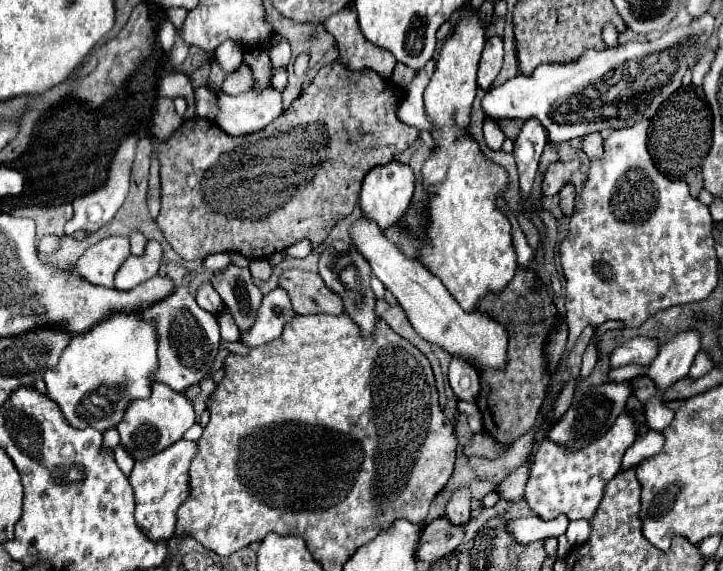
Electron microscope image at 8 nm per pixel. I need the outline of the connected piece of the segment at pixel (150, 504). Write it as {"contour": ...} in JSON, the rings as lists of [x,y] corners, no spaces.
{"contour":[[[180,440],[172,444],[170,448],[162,450],[160,454],[150,456],[148,460],[134,462],[134,468],[128,478],[128,482],[134,488],[134,500],[136,500],[134,518],[138,528],[150,540],[168,540],[174,534],[176,512],[184,504],[184,500],[190,496],[188,466],[192,464],[192,456],[196,456],[196,442]]]}

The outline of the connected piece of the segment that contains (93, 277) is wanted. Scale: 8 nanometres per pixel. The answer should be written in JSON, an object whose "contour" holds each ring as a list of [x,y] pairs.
{"contour":[[[108,236],[90,246],[76,262],[76,270],[82,278],[96,286],[112,288],[114,276],[122,262],[130,256],[130,244],[126,236]]]}

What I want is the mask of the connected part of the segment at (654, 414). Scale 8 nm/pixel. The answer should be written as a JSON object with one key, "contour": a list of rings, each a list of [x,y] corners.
{"contour":[[[656,396],[652,404],[648,404],[648,412],[646,412],[648,428],[662,432],[664,428],[668,428],[668,424],[672,424],[672,420],[674,420],[674,412],[664,406],[660,396]]]}

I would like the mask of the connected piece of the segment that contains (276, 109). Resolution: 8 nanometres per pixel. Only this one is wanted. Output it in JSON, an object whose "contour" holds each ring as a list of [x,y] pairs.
{"contour":[[[266,88],[264,92],[246,92],[240,96],[226,96],[218,90],[220,114],[218,126],[230,136],[244,136],[266,128],[276,120],[282,108],[282,92]]]}

